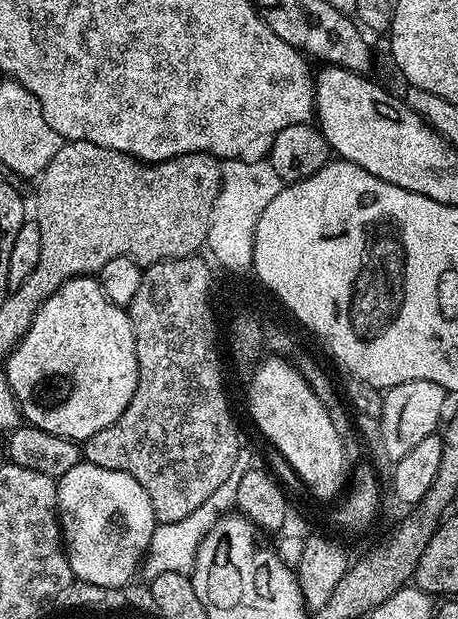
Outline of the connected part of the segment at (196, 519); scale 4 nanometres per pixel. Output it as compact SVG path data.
M237 461L230 477L210 493L210 497L190 517L182 517L182 521L170 521L169 523L157 523L154 533L150 537L148 551L142 560L142 575L144 571L145 580L150 581L162 573L182 573L188 575L196 561L196 551L203 542L207 533L225 513L233 510L236 494L238 493L238 481L242 481L242 473L248 471L249 464Z

